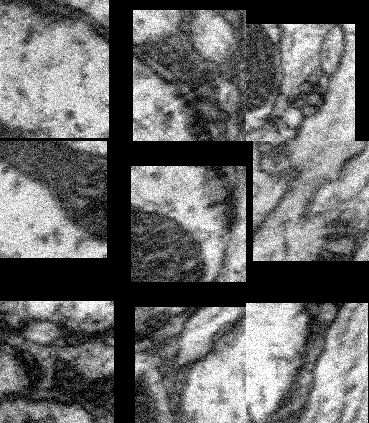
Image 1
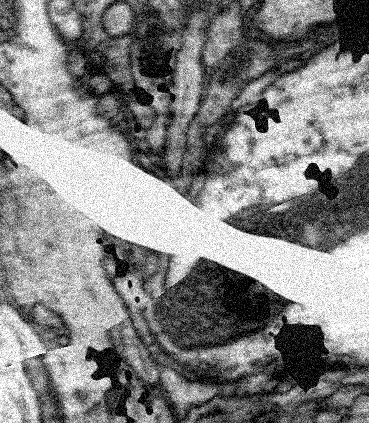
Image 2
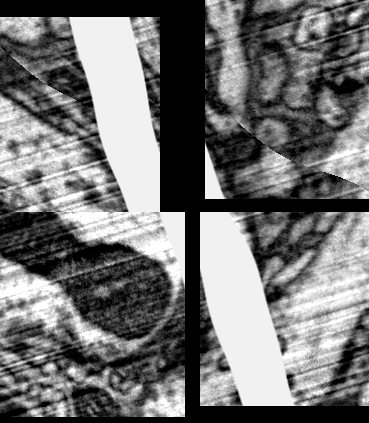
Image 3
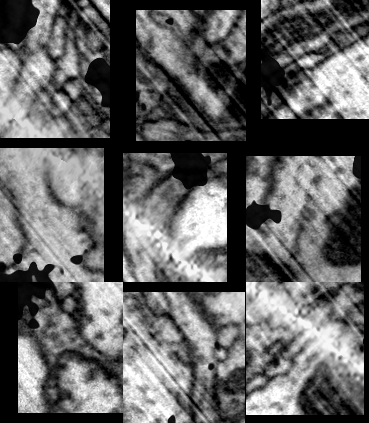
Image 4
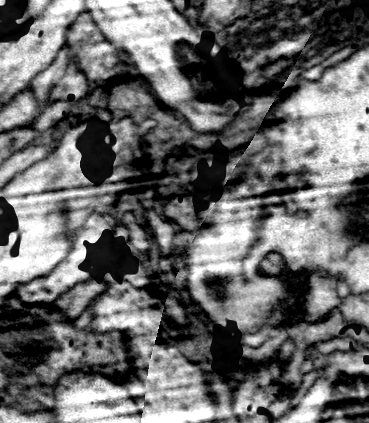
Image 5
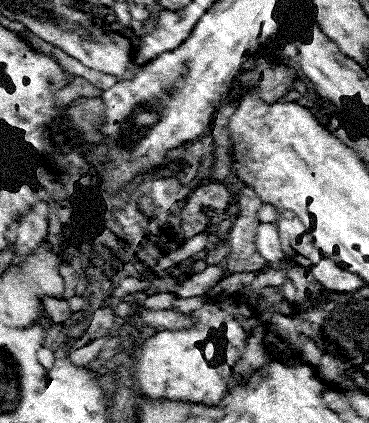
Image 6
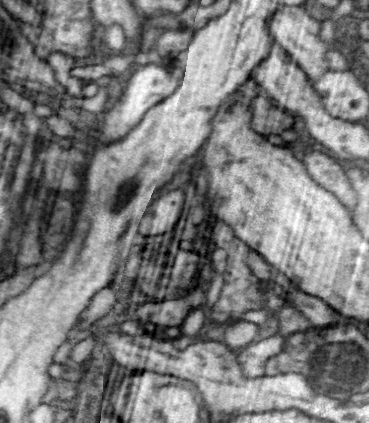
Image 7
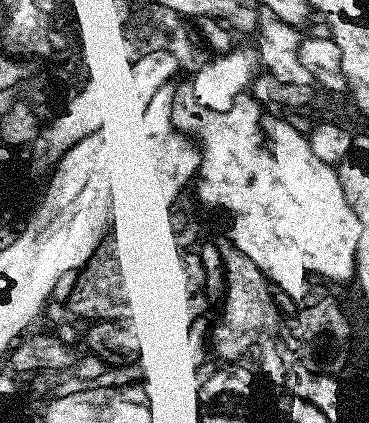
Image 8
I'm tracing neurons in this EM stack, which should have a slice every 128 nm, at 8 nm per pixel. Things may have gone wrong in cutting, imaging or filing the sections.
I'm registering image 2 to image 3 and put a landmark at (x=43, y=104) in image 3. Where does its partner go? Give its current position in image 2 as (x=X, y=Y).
(x=317, y=38)

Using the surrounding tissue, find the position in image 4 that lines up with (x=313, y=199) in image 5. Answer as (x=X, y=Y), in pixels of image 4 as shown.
(x=328, y=196)

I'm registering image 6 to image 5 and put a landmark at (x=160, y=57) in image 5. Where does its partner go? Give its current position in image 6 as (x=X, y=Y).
(x=210, y=72)

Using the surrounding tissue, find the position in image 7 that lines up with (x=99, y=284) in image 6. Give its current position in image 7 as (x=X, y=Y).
(x=92, y=338)

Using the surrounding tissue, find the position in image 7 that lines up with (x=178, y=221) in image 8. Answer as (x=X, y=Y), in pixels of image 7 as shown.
(x=171, y=210)

